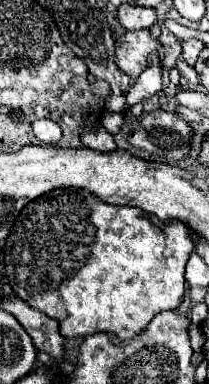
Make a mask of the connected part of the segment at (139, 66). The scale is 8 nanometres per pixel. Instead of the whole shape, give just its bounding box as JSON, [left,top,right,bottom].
[116,28,164,78]

